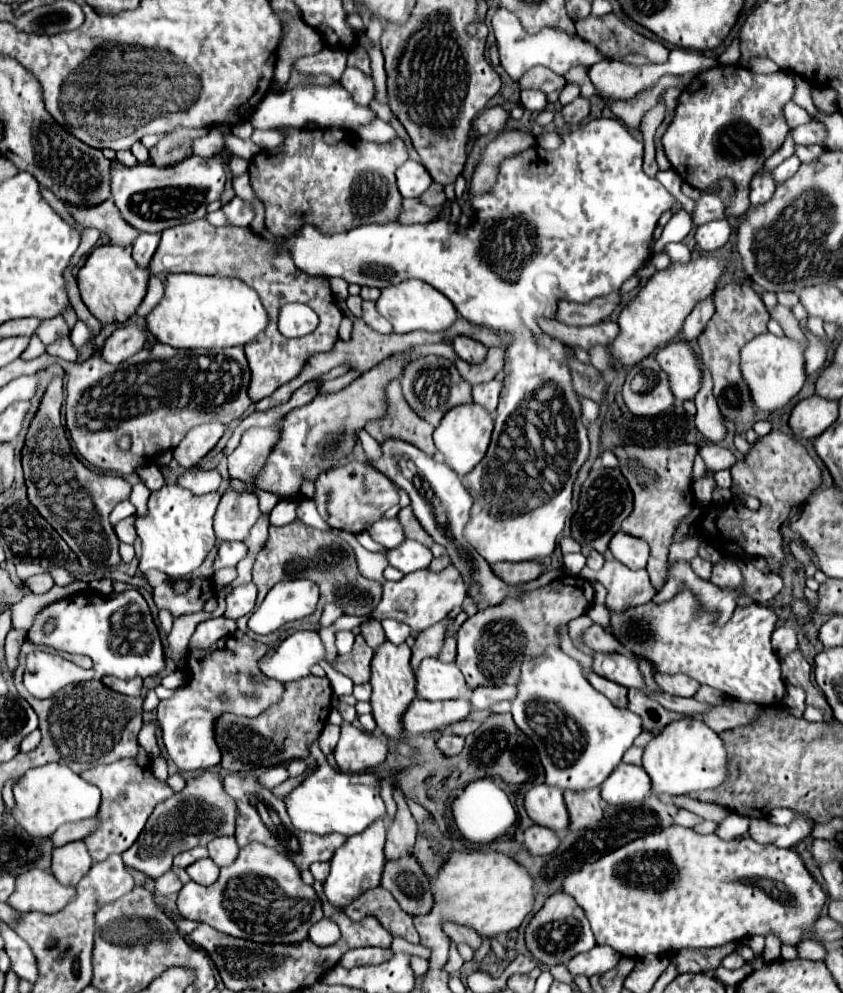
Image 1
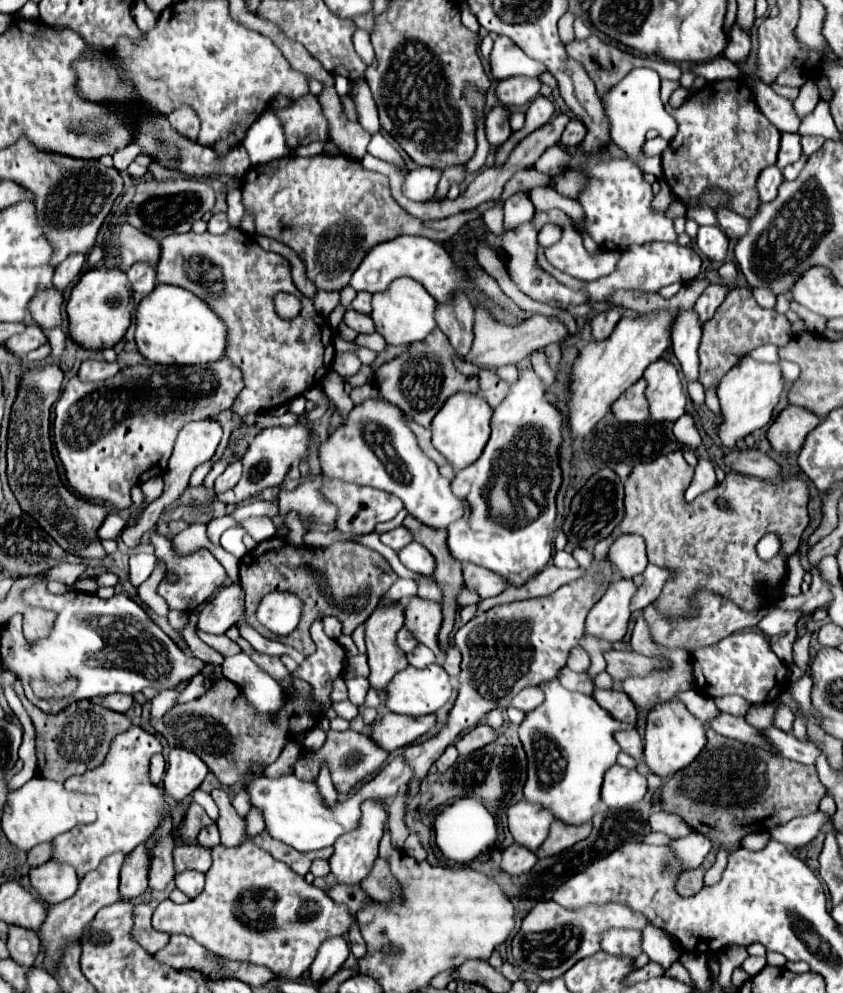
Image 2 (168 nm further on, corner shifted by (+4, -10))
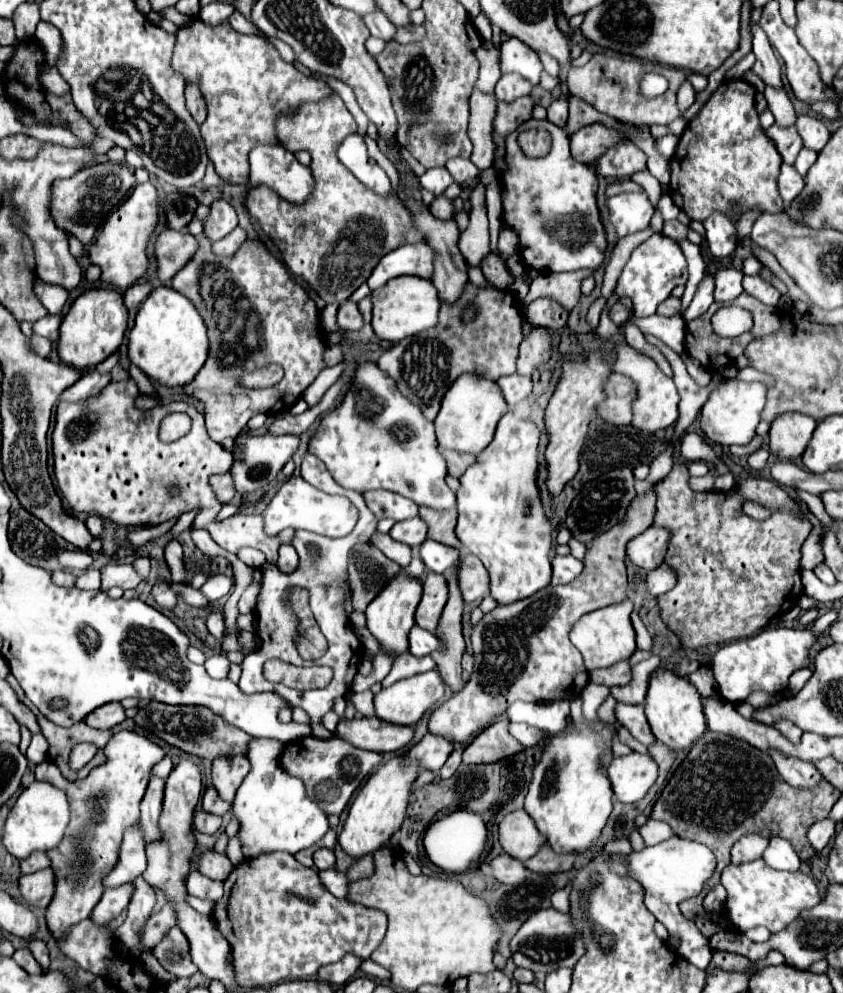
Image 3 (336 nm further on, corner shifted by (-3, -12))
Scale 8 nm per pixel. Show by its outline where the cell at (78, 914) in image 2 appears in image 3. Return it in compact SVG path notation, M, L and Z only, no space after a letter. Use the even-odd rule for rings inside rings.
M137 822L125 832L119 862L105 876L103 884L105 884L105 888L109 888L109 886L119 886L119 884L125 884L125 882L133 882L133 878L143 874L145 866L147 866L145 838L141 838L141 828L139 828L139 822Z

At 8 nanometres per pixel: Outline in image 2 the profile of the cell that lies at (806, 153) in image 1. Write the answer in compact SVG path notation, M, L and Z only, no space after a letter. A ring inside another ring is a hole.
M782 134L776 166L782 170L782 168L786 168L788 164L798 162L800 156L802 156L802 152L800 152L800 136L798 136L798 134Z

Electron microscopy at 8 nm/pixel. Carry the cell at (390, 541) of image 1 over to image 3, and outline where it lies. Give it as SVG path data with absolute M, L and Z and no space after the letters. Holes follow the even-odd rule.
M415 516L415 518L409 518L409 520L395 522L389 536L407 544L407 546L411 546L411 548L417 548L427 538L427 526L425 526L425 522L421 522L419 516Z

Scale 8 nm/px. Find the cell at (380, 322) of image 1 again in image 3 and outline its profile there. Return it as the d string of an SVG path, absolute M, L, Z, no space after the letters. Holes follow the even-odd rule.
M347 300L339 306L337 310L337 324L343 328L343 330L359 330L363 328L363 318L357 310L357 304Z

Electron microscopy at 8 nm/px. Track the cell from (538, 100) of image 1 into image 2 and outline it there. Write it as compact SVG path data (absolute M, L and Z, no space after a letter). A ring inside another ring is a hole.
M538 96L534 102L530 102L530 106L528 106L528 110L526 110L526 124L524 124L524 128L522 128L522 134L528 136L532 130L544 126L544 124L550 120L552 114L554 114L552 102L550 102L548 98Z

